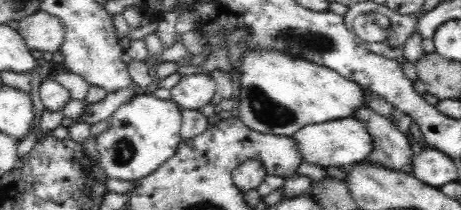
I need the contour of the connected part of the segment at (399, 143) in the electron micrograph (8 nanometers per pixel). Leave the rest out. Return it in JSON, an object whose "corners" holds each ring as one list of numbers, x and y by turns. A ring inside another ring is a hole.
{"corners":[[367,106,355,109,353,118,365,125,375,143,375,150,367,156,365,163,412,174,412,151,405,134]]}

